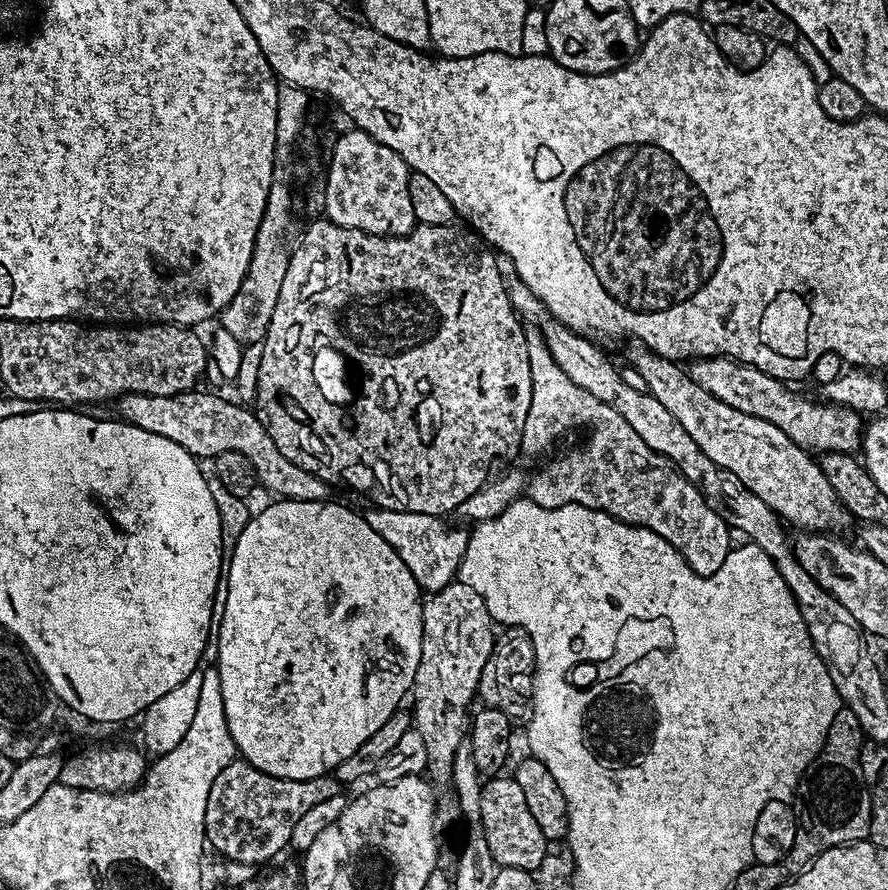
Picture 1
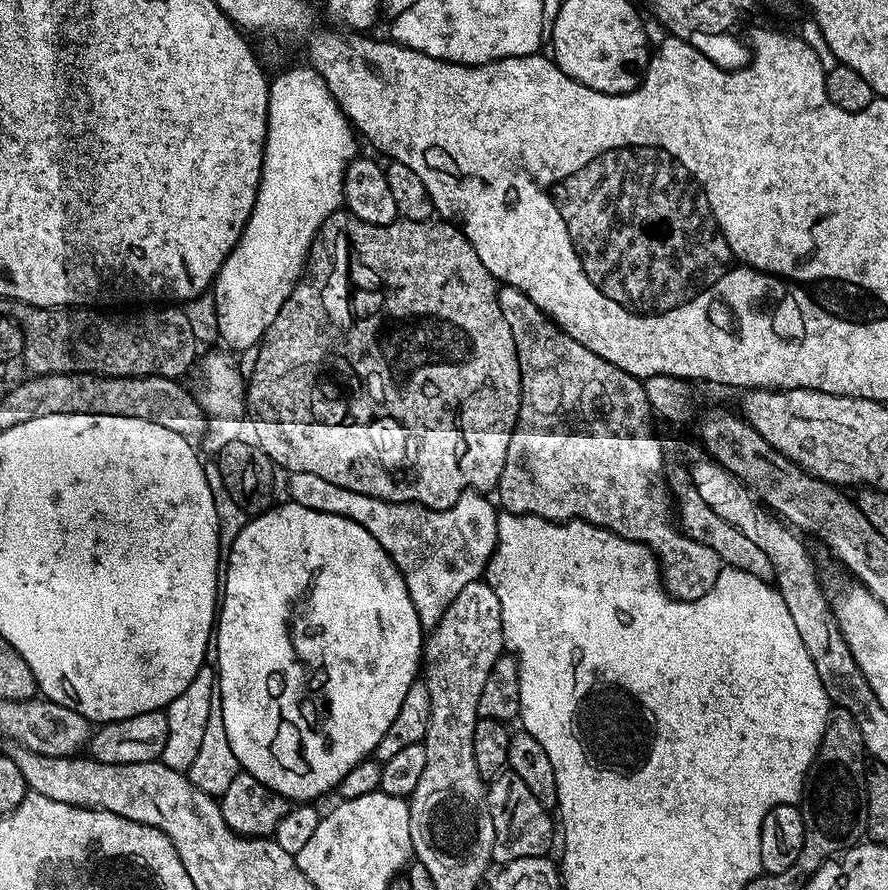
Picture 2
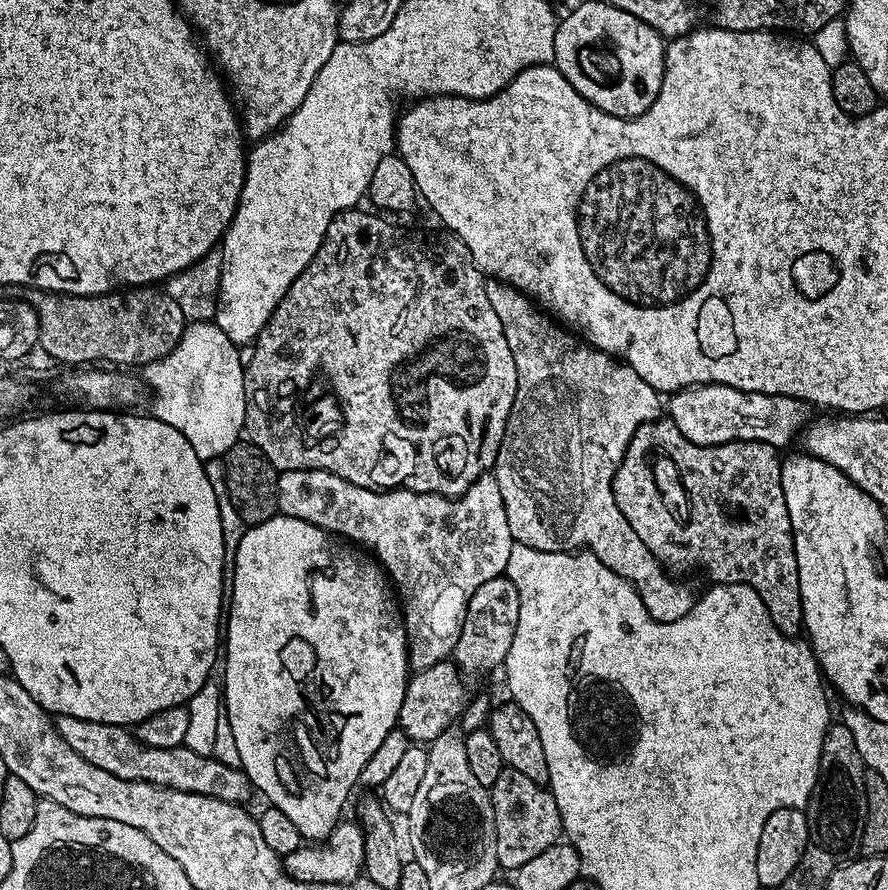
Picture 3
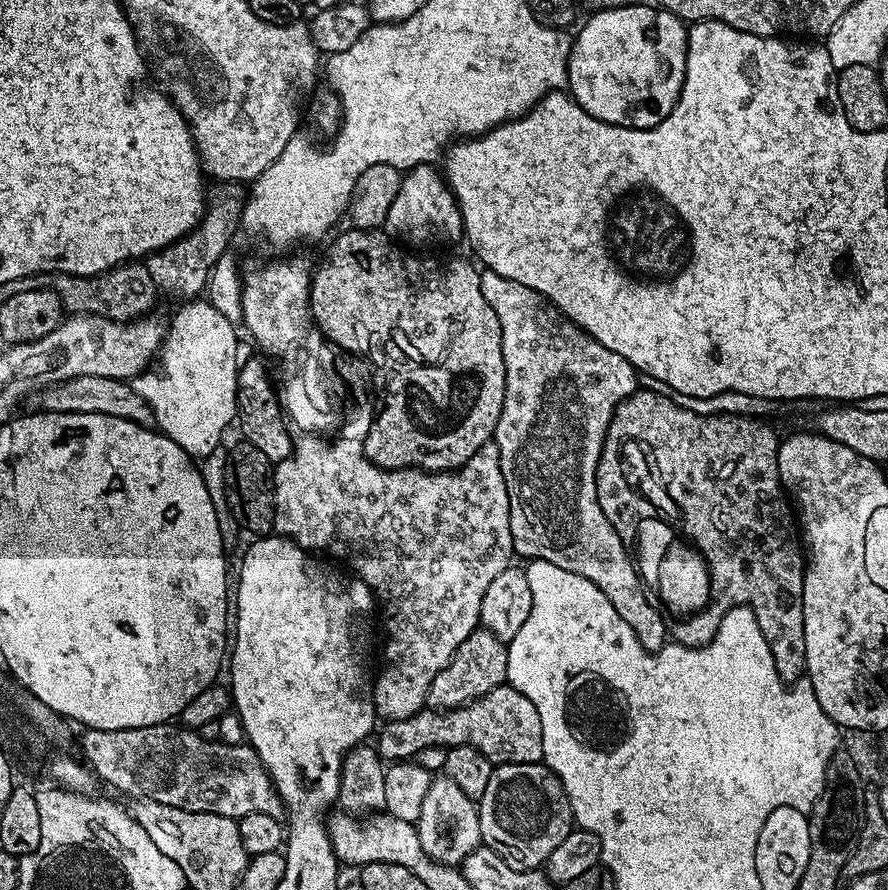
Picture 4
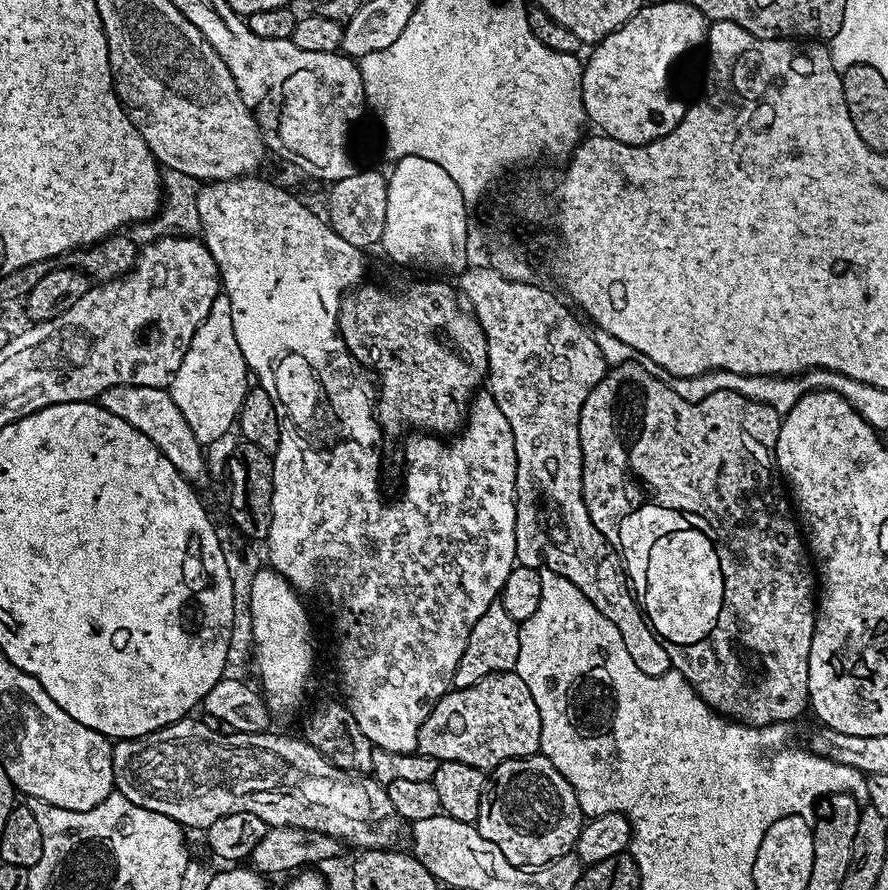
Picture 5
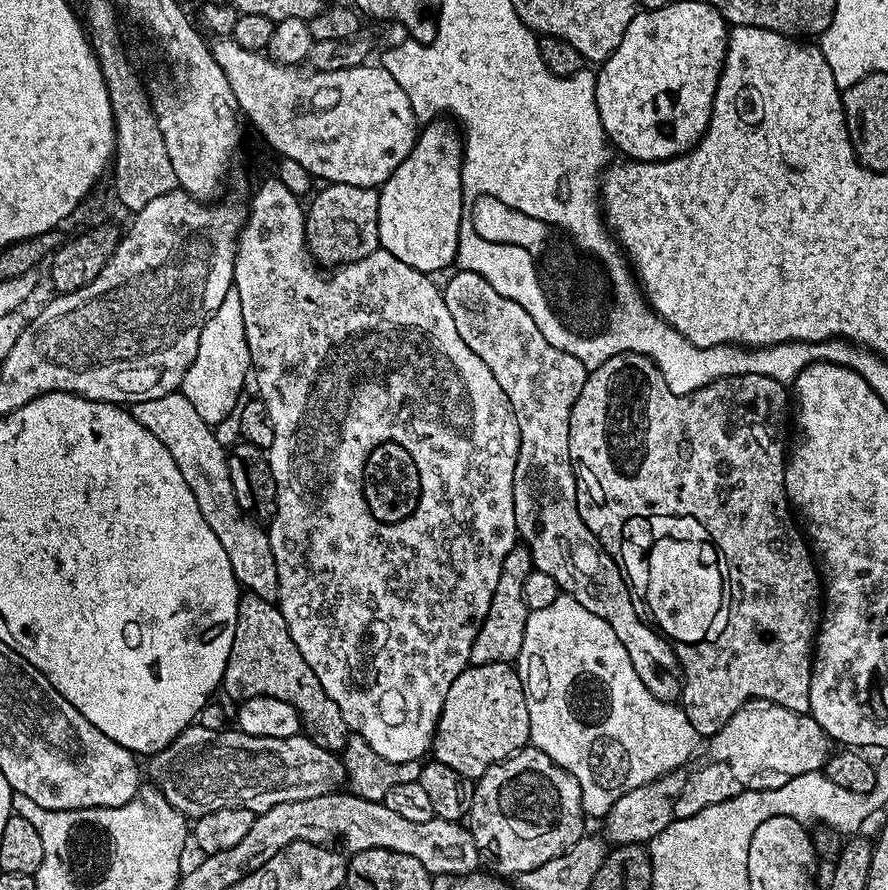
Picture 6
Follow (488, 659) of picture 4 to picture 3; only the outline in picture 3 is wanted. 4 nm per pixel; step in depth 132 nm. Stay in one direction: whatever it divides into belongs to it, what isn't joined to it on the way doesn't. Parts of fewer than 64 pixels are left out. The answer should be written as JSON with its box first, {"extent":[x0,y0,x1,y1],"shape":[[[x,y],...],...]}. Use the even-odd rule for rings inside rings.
{"extent":[398,659,466,742],"shape":[[[451,659],[438,662],[429,668],[419,669],[409,679],[406,694],[402,694],[402,710],[398,721],[399,731],[403,732],[412,742],[436,740],[453,725],[453,722],[459,721],[460,713],[466,707],[463,679],[465,680],[465,677]]]}

